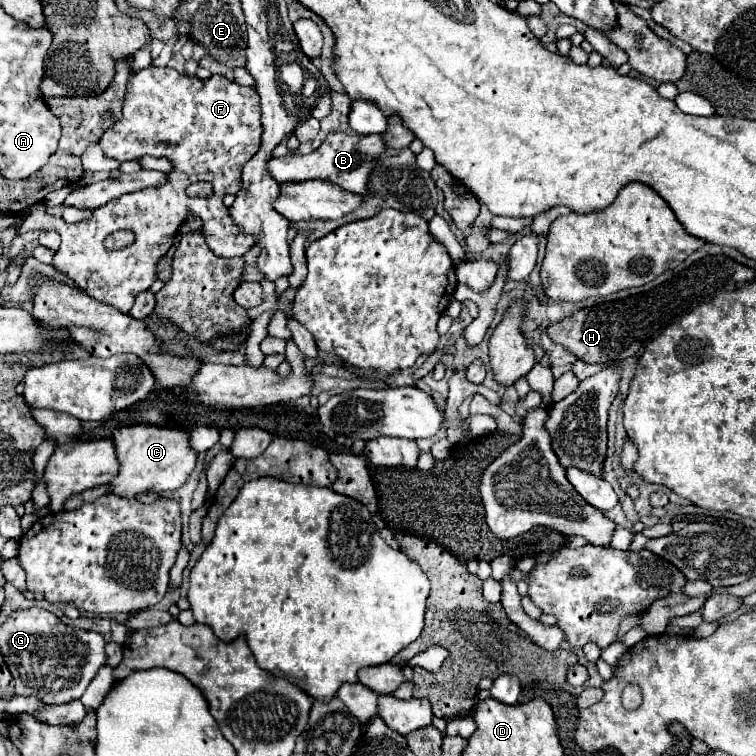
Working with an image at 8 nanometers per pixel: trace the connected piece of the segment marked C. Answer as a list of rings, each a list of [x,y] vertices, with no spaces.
[[[148,424],[124,426],[112,436],[120,470],[110,482],[108,494],[134,500],[142,492],[168,492],[180,488],[196,464],[196,452],[188,444],[188,432]]]

